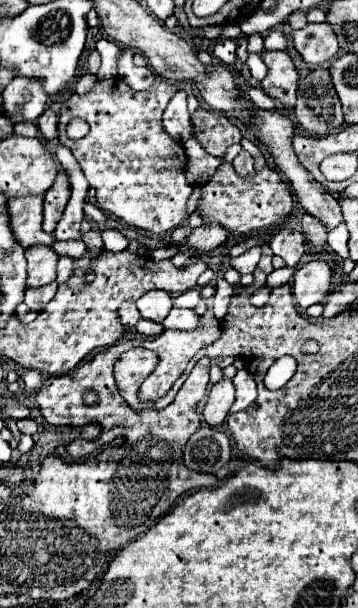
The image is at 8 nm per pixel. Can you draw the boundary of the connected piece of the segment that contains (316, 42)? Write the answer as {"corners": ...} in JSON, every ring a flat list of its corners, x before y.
{"corners":[[327,22,323,24,307,24,301,30,291,32,293,46,301,54,303,62,307,64,323,64,337,56,339,44,335,32]]}

